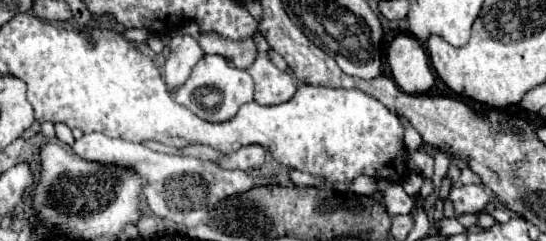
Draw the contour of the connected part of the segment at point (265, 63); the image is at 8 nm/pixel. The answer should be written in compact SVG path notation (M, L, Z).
M257 33L253 41L259 49L259 55L255 63L247 69L247 73L255 81L255 101L259 105L279 105L289 101L297 89L293 77L271 63L271 59L267 57L269 45L261 33Z

